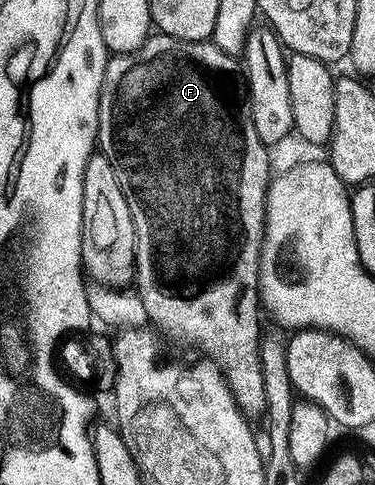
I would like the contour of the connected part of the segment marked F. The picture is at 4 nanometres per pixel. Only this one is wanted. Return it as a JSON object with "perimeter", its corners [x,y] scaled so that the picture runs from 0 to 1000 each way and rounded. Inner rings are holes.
{"perimeter":[[[416,66],[392,78],[392,87],[360,109],[309,109],[288,124],[280,138],[280,163],[275,165],[275,186],[264,206],[264,289],[261,305],[285,322],[291,336],[301,336],[301,353],[312,353],[312,377],[323,377],[323,394],[333,394],[333,410],[344,419],[344,437],[355,441],[355,468],[360,470],[360,573],[365,577],[365,602],[371,614],[387,625],[387,641],[405,664],[416,662],[427,678],[448,687],[456,695],[469,695],[488,711],[512,711],[520,720],[533,720],[539,734],[549,742],[565,744],[595,769],[595,779],[605,786],[616,802],[621,823],[637,835],[643,849],[664,864],[683,864],[712,843],[712,777],[701,771],[701,728],[691,722],[691,645],[696,647],[696,614],[691,610],[691,515],[701,509],[701,466],[707,462],[707,425],[712,421],[712,384],[725,367],[717,328],[712,326],[715,301],[688,282],[685,268],[675,258],[675,237],[667,233],[667,212],[661,208],[661,186],[653,181],[651,161],[643,157],[643,134],[629,120],[600,111],[581,101],[565,82],[560,85],[485,85],[461,80],[451,72]]]}

